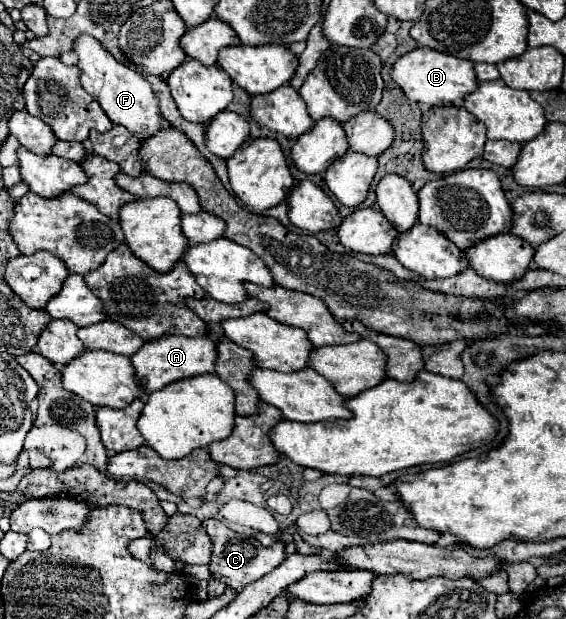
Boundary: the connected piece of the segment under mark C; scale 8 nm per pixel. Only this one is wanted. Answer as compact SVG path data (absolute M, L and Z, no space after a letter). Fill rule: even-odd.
M207 519L205 521L205 531L209 533L211 543L213 543L213 559L209 563L209 571L211 571L213 579L225 583L235 593L241 593L243 587L247 587L249 583L255 583L263 575L267 575L271 569L281 565L281 561L287 557L285 555L285 545L281 541L277 541L273 547L263 547L257 539L241 537L239 533L231 531L229 527L225 527L217 519Z

